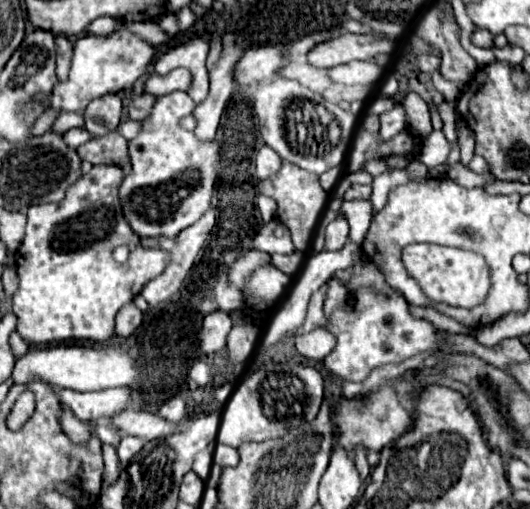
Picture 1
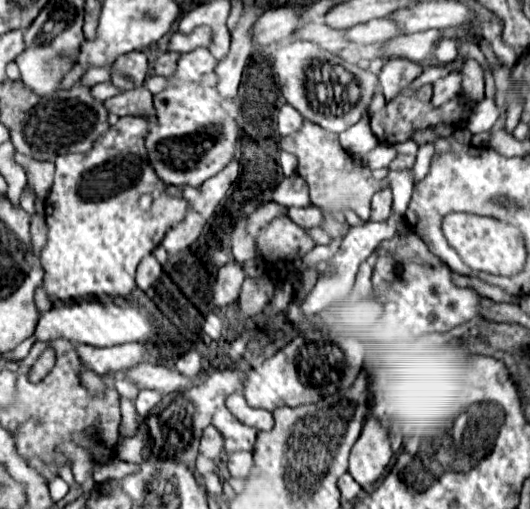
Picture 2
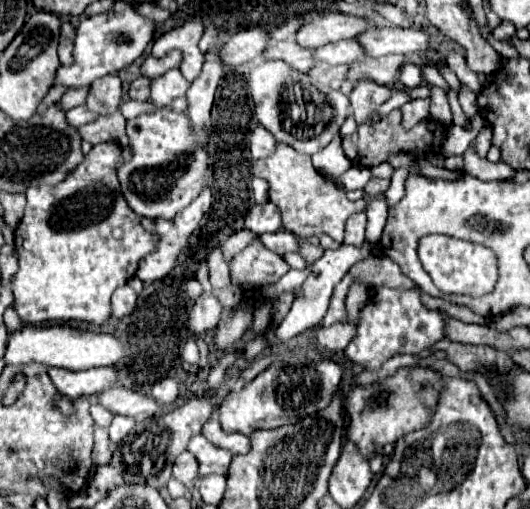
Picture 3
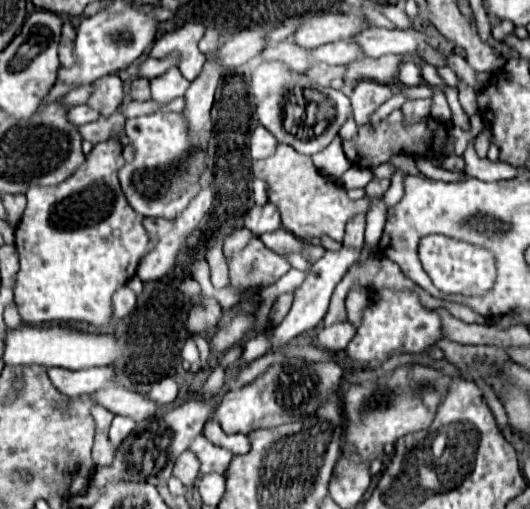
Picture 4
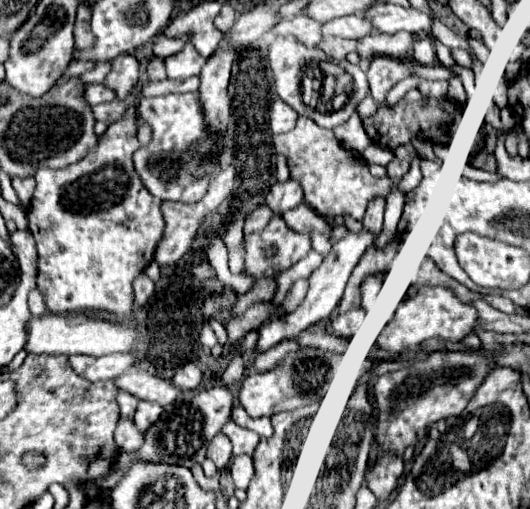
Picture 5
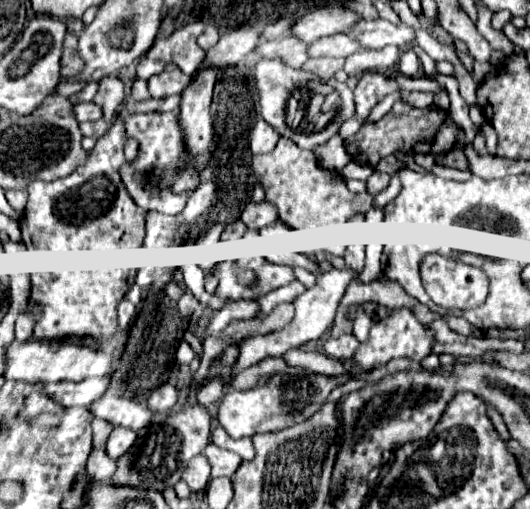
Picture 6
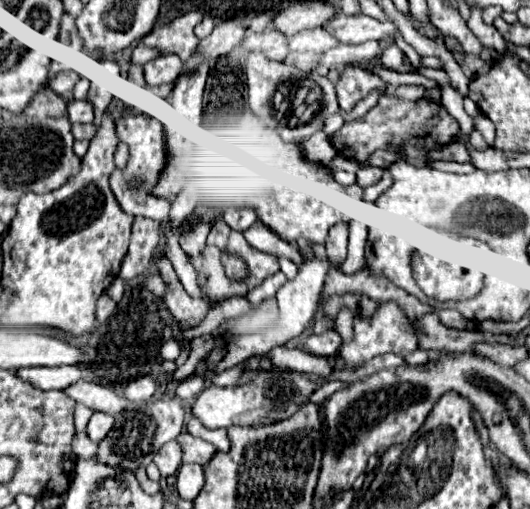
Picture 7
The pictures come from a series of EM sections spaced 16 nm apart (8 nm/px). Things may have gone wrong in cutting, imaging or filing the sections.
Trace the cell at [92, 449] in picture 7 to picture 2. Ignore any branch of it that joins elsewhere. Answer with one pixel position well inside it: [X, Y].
[130, 420]

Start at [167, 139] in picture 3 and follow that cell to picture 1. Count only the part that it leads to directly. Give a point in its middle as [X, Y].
[173, 177]

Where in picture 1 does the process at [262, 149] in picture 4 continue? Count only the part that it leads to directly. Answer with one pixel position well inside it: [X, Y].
[267, 163]

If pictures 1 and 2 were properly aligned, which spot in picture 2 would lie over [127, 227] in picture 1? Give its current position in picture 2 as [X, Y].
[152, 176]

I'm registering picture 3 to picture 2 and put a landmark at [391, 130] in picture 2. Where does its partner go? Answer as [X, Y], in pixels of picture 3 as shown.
[363, 152]

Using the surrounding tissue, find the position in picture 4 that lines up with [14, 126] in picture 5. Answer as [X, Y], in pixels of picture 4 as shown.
[4, 145]

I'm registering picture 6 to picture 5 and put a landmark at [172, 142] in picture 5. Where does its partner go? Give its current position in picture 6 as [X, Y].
[155, 156]

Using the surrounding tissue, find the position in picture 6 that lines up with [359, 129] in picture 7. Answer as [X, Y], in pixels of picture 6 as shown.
[374, 134]

